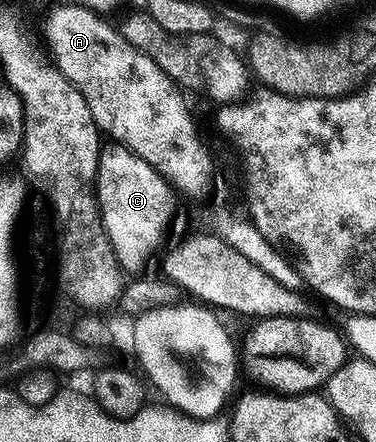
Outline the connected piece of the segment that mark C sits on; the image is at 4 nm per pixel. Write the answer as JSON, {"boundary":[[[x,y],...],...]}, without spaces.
{"boundary":[[[110,141],[107,144],[98,153],[98,208],[116,257],[123,266],[129,267],[161,245],[170,227],[170,218],[174,215],[175,192],[165,176],[152,169],[148,161],[136,157],[136,153],[129,151],[122,143]]]}

